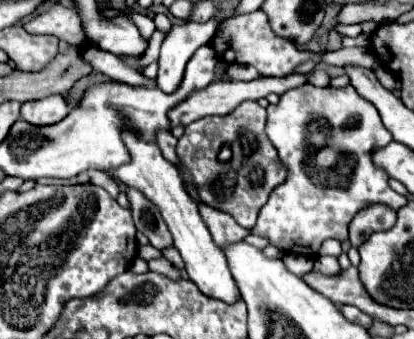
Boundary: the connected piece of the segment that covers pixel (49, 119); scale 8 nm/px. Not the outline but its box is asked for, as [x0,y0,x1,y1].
[20,94,70,126]

